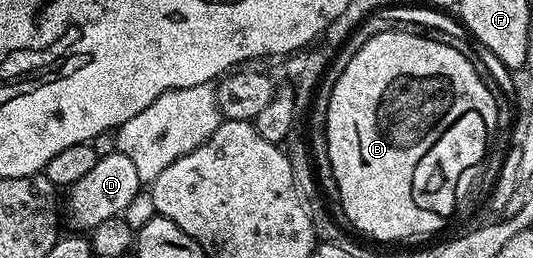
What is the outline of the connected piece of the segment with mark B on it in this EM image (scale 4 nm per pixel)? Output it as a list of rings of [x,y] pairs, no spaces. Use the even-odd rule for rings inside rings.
[[[398,28],[387,32],[379,32],[379,36],[371,36],[359,52],[355,52],[351,64],[343,68],[343,76],[335,80],[335,88],[331,92],[331,100],[325,113],[325,139],[331,172],[335,176],[337,198],[341,202],[341,210],[345,218],[361,234],[369,238],[378,238],[381,242],[401,242],[404,238],[417,238],[420,234],[433,234],[441,230],[453,218],[453,213],[459,210],[455,200],[455,192],[466,179],[465,174],[473,171],[485,159],[488,146],[498,132],[496,101],[487,90],[481,79],[482,71],[475,65],[474,59],[468,53],[461,53],[448,41],[436,37],[424,38],[421,32],[409,28]]]

